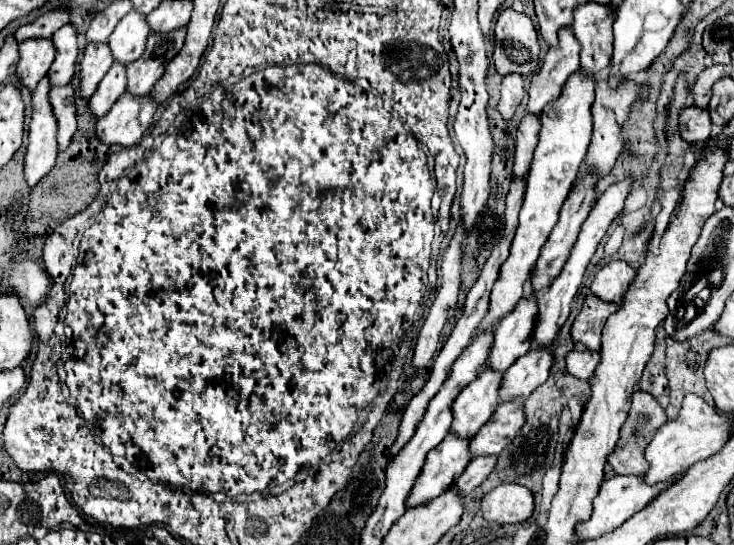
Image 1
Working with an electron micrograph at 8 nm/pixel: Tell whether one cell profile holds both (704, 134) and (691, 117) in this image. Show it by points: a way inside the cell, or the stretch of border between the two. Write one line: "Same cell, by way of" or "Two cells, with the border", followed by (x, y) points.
Same cell, by way of (694, 128)

